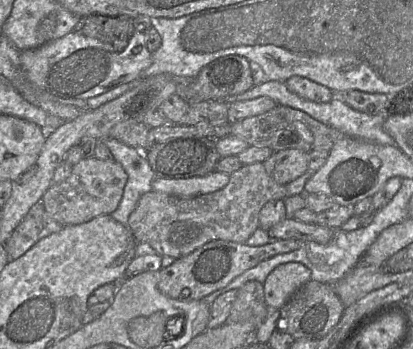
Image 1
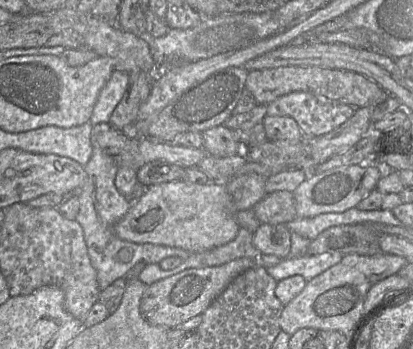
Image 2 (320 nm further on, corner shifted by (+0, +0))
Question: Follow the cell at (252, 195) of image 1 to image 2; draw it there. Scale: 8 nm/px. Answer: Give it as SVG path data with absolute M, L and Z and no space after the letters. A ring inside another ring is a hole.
M239 227L236 237L230 242L203 252L203 267L219 266L238 258L255 258L261 260L261 252L252 242L253 233Z

